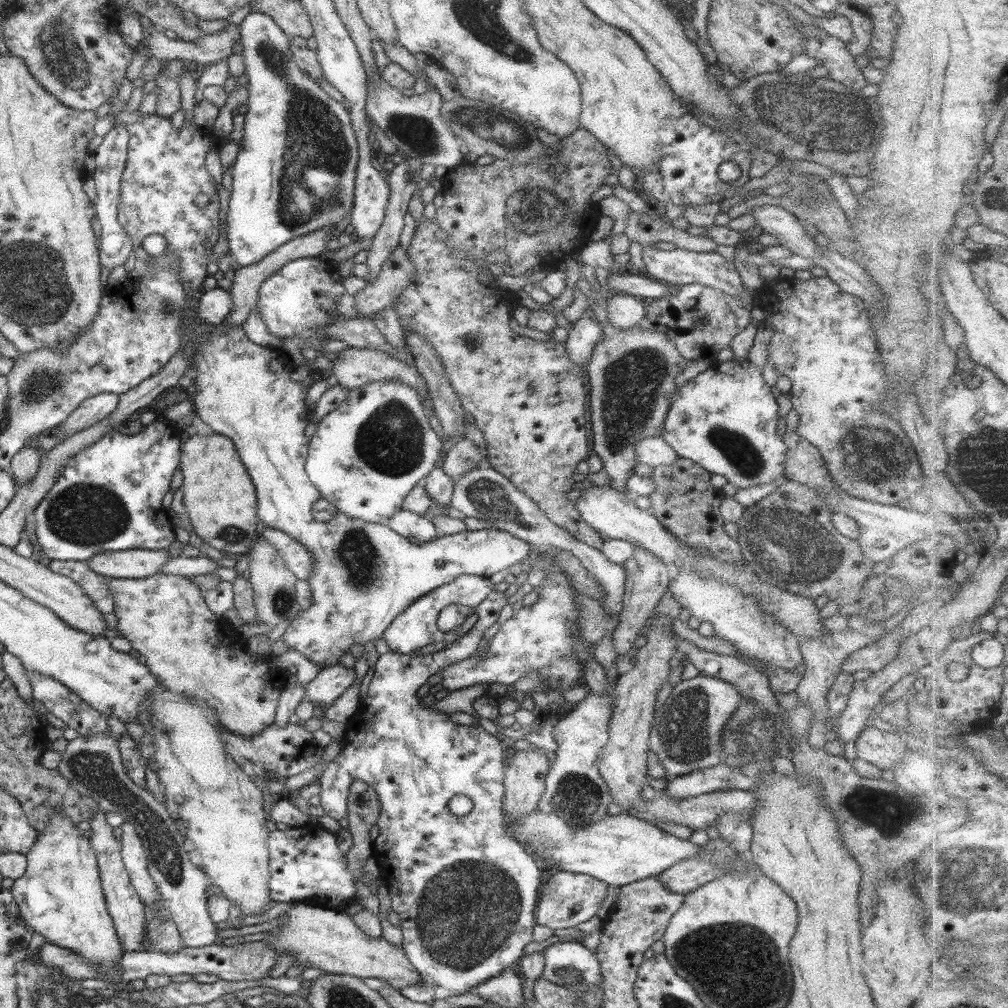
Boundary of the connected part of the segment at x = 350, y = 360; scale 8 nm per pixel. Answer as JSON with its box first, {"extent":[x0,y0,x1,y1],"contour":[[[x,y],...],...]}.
{"extent":[329,347,429,402],"contour":[[[348,347],[341,353],[343,354],[342,357],[338,357],[335,361],[335,365],[329,375],[338,379],[340,385],[350,390],[366,386],[371,382],[378,382],[379,380],[397,380],[415,388],[418,395],[420,395],[421,402],[429,396],[427,382],[415,367],[407,365],[404,361],[396,359],[387,352]]]}

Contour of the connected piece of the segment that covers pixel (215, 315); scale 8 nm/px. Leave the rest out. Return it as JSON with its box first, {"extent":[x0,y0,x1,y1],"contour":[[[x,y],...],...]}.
{"extent":[195,287,232,326],"contour":[[[220,287],[204,292],[195,308],[196,320],[214,326],[221,325],[232,311],[232,300],[232,294]]]}

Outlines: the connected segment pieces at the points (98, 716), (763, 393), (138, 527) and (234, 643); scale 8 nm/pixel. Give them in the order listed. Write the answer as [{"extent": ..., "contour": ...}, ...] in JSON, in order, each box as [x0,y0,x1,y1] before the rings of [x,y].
[{"extent":[26,670,109,738],"contour":[[[26,670],[26,673],[33,688],[33,698],[40,700],[49,712],[54,714],[56,718],[63,720],[72,730],[77,730],[80,738],[94,738],[98,737],[99,734],[109,734],[107,716],[94,710],[87,702],[84,702],[84,699],[74,694],[62,682],[54,680],[51,676],[43,676],[43,674],[33,672],[33,670]]]},{"extent":[662,358,788,488],"contour":[[[748,358],[715,362],[708,370],[689,380],[686,386],[676,388],[662,437],[681,458],[694,461],[711,474],[724,476],[736,488],[752,488],[774,482],[785,476],[788,447],[784,442],[785,436],[778,434],[776,424],[780,408],[770,388],[762,378],[762,371]]]},{"extent":[32,418,180,561],"contour":[[[157,418],[153,423],[144,425],[140,432],[134,435],[122,435],[120,431],[114,430],[103,436],[98,442],[82,449],[73,458],[69,458],[62,472],[57,476],[52,490],[44,497],[44,500],[36,507],[32,514],[32,519],[36,520],[36,536],[38,543],[42,547],[43,552],[50,559],[54,560],[75,560],[87,561],[88,559],[102,554],[104,551],[118,551],[130,549],[146,549],[146,550],[168,550],[173,542],[176,542],[176,534],[174,534],[175,526],[171,523],[168,512],[162,505],[162,498],[170,484],[172,484],[172,474],[180,464],[180,430],[173,425],[172,421],[165,418]]]},{"extent":[105,573,284,738],"contour":[[[154,573],[146,578],[105,578],[105,584],[113,602],[116,630],[120,637],[128,639],[131,647],[146,657],[146,665],[159,683],[172,694],[196,698],[215,710],[222,728],[240,736],[252,738],[275,722],[276,709],[284,682],[278,680],[284,670],[272,662],[272,656],[264,661],[250,656],[240,633],[222,617],[208,608],[202,591],[186,577],[166,573]]]}]

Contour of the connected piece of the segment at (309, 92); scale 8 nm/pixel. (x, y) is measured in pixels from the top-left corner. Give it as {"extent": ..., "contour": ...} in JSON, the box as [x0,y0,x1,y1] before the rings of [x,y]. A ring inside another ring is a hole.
{"extent":[227,10,359,267],"contour":[[[252,10],[239,25],[239,31],[241,32],[240,41],[243,44],[241,54],[244,58],[244,64],[246,64],[245,73],[249,78],[247,85],[247,89],[249,90],[247,105],[249,107],[245,113],[244,132],[243,139],[240,142],[240,152],[238,153],[236,162],[233,164],[233,185],[227,213],[227,241],[229,244],[229,254],[234,257],[236,264],[240,267],[246,267],[250,266],[250,264],[260,262],[261,259],[266,258],[268,254],[274,252],[276,248],[281,247],[282,244],[288,242],[290,239],[308,234],[308,231],[312,232],[313,230],[318,230],[328,225],[336,226],[343,219],[343,216],[352,210],[359,146],[356,140],[355,130],[351,125],[351,118],[346,104],[332,99],[328,93],[322,91],[323,88],[321,85],[318,85],[316,80],[312,79],[310,75],[306,74],[306,72],[302,71],[296,65],[294,56],[289,51],[289,42],[292,38],[284,34],[284,31],[270,16],[263,12]]]}

